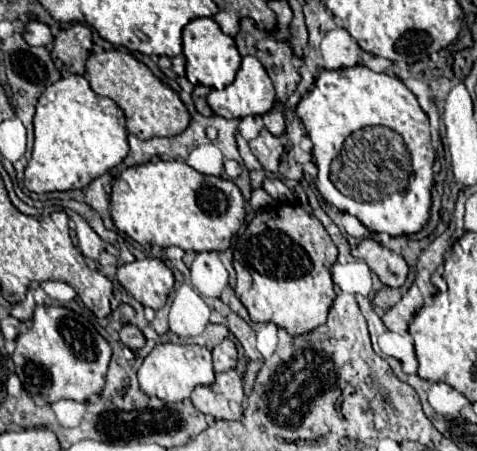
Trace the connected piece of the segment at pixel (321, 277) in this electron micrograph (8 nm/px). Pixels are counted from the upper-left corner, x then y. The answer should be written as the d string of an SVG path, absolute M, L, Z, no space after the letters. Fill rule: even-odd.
M277 204L265 212L259 212L249 222L247 230L233 242L233 266L237 272L235 294L249 310L253 322L273 322L279 328L285 328L291 336L309 334L327 320L329 308L335 302L335 290L329 272L335 258L337 246L313 214L305 212L299 204Z

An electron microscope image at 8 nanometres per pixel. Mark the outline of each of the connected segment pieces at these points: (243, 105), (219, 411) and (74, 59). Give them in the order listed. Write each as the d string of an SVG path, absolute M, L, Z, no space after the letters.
M245 56L243 64L237 72L237 78L233 84L229 84L223 90L211 90L207 96L207 104L217 116L223 118L243 118L243 116L263 116L267 114L275 104L275 90L273 82L267 76L263 64L255 56Z
M235 370L217 374L211 386L197 386L191 394L195 408L217 420L239 420L243 398L243 382Z
M73 24L55 36L51 58L59 70L85 74L85 60L91 52L91 46L91 30L83 24Z

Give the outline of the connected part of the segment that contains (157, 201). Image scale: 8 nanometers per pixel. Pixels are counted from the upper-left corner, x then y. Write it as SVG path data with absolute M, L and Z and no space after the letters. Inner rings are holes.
M161 160L157 164L147 162L147 164L125 168L115 178L113 192L111 192L111 218L117 230L125 232L129 238L137 240L139 244L157 244L161 248L179 246L183 250L193 250L193 252L227 250L233 234L241 228L245 220L243 206L245 206L245 198L235 182L219 176L205 176L193 170L183 160Z

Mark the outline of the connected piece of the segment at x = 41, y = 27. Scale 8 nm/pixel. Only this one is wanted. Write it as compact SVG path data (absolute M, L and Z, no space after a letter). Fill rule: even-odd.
M31 20L31 22L25 26L23 38L25 38L27 44L31 44L31 46L49 46L51 40L53 40L53 34L51 34L51 30L49 30L47 24L43 24L43 22L39 22L39 20Z

